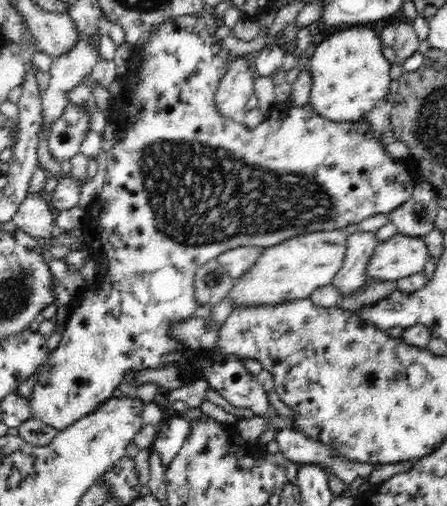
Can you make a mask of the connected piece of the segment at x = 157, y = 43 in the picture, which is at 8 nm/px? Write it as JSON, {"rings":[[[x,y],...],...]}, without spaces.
{"rings":[[[177,17],[159,24],[153,30],[153,34],[149,36],[149,40],[143,44],[143,48],[139,48],[138,53],[133,55],[130,69],[117,78],[120,90],[111,98],[111,119],[114,119],[117,126],[125,131],[126,137],[119,140],[107,152],[104,187],[98,194],[92,210],[86,211],[82,223],[83,240],[92,246],[89,255],[100,265],[99,274],[87,288],[73,294],[75,302],[69,320],[60,329],[62,340],[57,349],[50,352],[47,362],[36,372],[35,386],[28,396],[32,416],[52,426],[55,430],[65,430],[67,426],[71,426],[75,421],[81,420],[83,416],[95,412],[101,404],[105,404],[105,400],[109,400],[113,396],[113,390],[119,387],[129,370],[145,370],[145,368],[153,370],[153,368],[165,368],[165,366],[174,366],[189,379],[203,378],[209,384],[209,388],[216,390],[235,408],[250,408],[255,415],[276,417],[277,415],[267,399],[268,392],[256,377],[247,373],[243,360],[226,356],[217,349],[212,356],[207,356],[207,359],[197,358],[195,352],[171,333],[171,324],[191,318],[195,314],[195,310],[199,308],[195,301],[194,286],[197,270],[202,264],[217,259],[223,252],[241,246],[265,249],[303,234],[345,229],[352,224],[360,224],[371,216],[393,212],[412,197],[416,186],[416,177],[405,170],[403,164],[393,160],[393,157],[385,151],[383,143],[375,137],[375,133],[363,121],[360,123],[359,121],[333,122],[317,114],[312,106],[305,105],[303,108],[295,108],[291,112],[291,116],[287,116],[283,120],[274,120],[268,116],[254,129],[249,130],[241,121],[231,120],[219,114],[215,106],[214,94],[221,77],[228,71],[233,60],[229,58],[229,52],[219,45],[221,40],[213,37],[213,34],[210,34],[205,26],[205,19],[201,17]]]}

